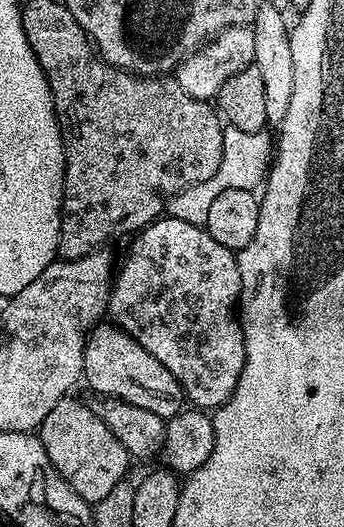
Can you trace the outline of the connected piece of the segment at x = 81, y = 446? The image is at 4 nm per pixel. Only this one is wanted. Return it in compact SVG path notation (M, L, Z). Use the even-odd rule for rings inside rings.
M64 398L45 414L43 423L37 429L39 441L45 446L45 454L49 454L49 462L81 494L81 498L89 505L95 505L113 490L113 486L124 483L129 462L128 451L113 436L113 431L105 426L105 422L95 413L89 403Z

